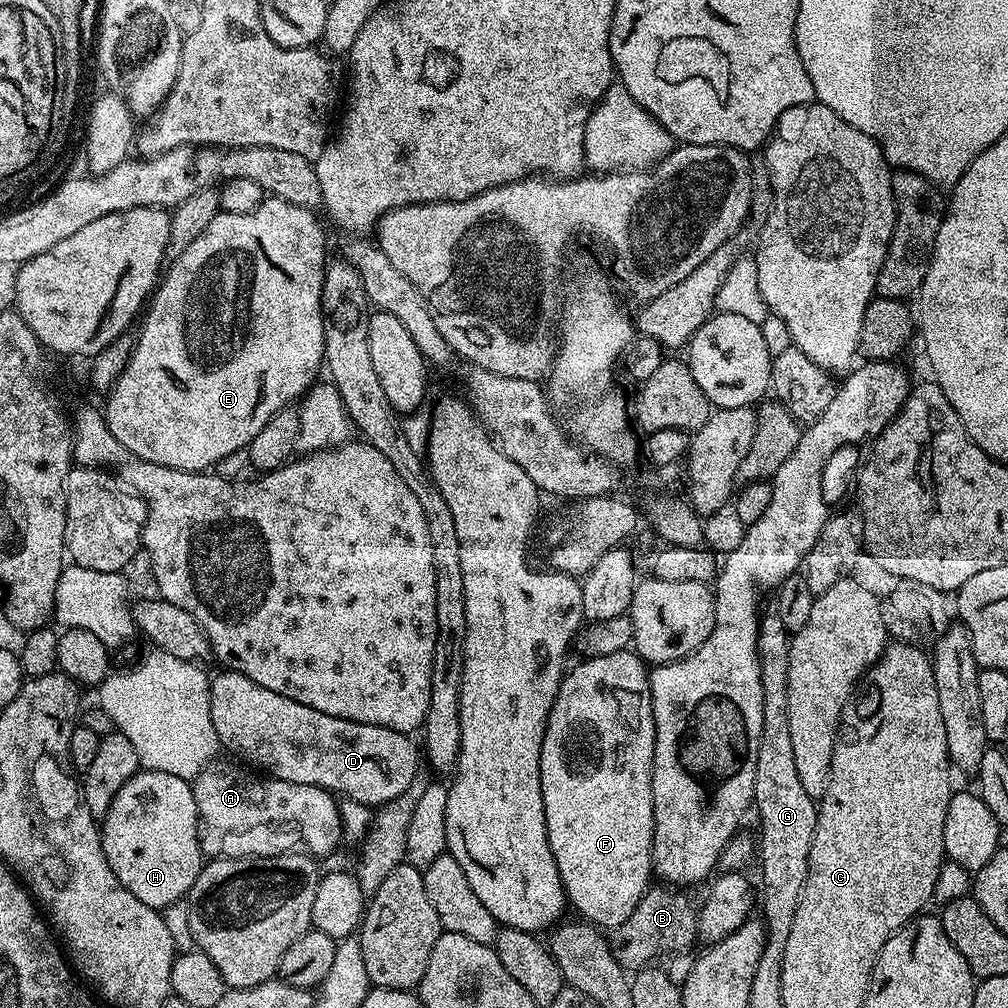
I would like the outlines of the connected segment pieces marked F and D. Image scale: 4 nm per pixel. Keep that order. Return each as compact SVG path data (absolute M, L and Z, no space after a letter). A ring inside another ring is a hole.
M635 651L590 656L560 682L546 734L542 738L540 777L546 810L548 844L552 847L558 874L564 883L567 903L581 912L587 923L611 930L622 926L644 897L653 879L654 802L654 710L648 681L650 672Z
M220 670L217 676L211 677L208 693L210 722L214 722L214 734L218 734L221 749L225 753L233 752L237 761L274 780L318 786L356 803L383 806L398 798L418 778L418 744L412 741L409 733L322 714L322 710L314 710L314 706L302 706L302 702L294 702L294 698L286 698L282 694L274 694L274 690L266 690L266 686L258 686L258 682L254 682L254 678L246 678L246 674L227 670Z

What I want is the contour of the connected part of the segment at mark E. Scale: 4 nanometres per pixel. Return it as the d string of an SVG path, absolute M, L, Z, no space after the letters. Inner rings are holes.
M266 198L250 214L220 211L214 222L210 222L210 226L206 226L206 230L202 230L202 234L198 234L198 238L194 238L194 242L190 242L190 246L186 246L186 250L182 250L182 254L171 261L172 265L167 265L143 313L142 323L139 325L140 337L135 337L132 357L128 359L123 374L107 393L108 405L103 405L102 408L104 420L110 426L110 434L114 434L114 438L118 438L118 442L122 442L126 450L130 450L140 460L154 462L158 466L170 466L183 472L206 472L215 469L220 460L226 458L226 454L245 451L258 430L262 430L262 426L266 426L270 418L278 414L278 410L289 407L308 392L319 377L316 375L319 372L321 375L324 362L322 284L324 265L330 256L324 245L324 228L316 216L319 215L311 208L294 206L294 202L275 198Z

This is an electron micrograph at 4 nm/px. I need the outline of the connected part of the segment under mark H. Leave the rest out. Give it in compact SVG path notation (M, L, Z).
M137 771L112 799L99 829L114 878L138 902L163 910L187 897L202 867L200 815L189 781L174 774Z

